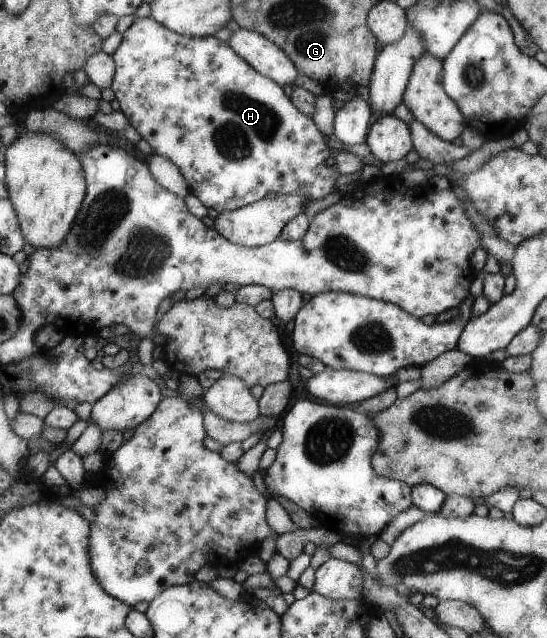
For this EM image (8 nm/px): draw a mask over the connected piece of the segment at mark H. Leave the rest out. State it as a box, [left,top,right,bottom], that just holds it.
[110,16,340,213]

